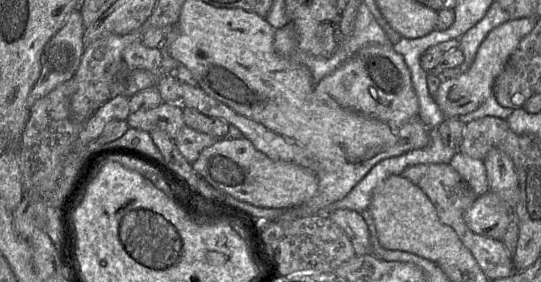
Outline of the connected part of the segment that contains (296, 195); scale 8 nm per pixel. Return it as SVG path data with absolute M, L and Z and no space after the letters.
M243 137L219 138L200 153L192 167L214 188L256 207L290 209L311 199L318 189L315 173L292 163L273 160Z

